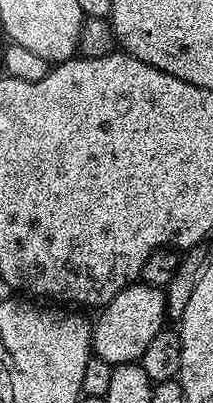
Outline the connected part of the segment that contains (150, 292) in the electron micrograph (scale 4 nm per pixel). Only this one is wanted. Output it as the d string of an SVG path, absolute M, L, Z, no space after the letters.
M132 284L126 286L109 305L102 307L98 311L99 319L94 319L91 331L91 348L94 357L105 360L111 367L123 366L126 362L138 363L142 359L145 348L149 345L149 340L157 336L157 332L165 329L165 319L167 318L167 295L160 287L146 284Z

